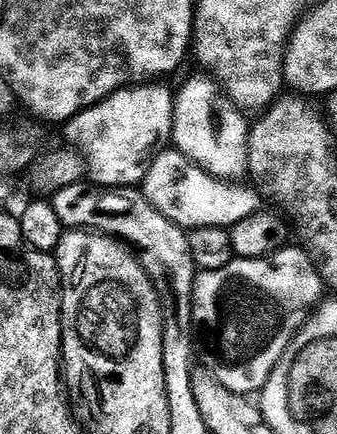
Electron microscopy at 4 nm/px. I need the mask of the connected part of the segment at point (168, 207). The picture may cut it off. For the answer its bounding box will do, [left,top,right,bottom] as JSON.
[143,149,263,229]

